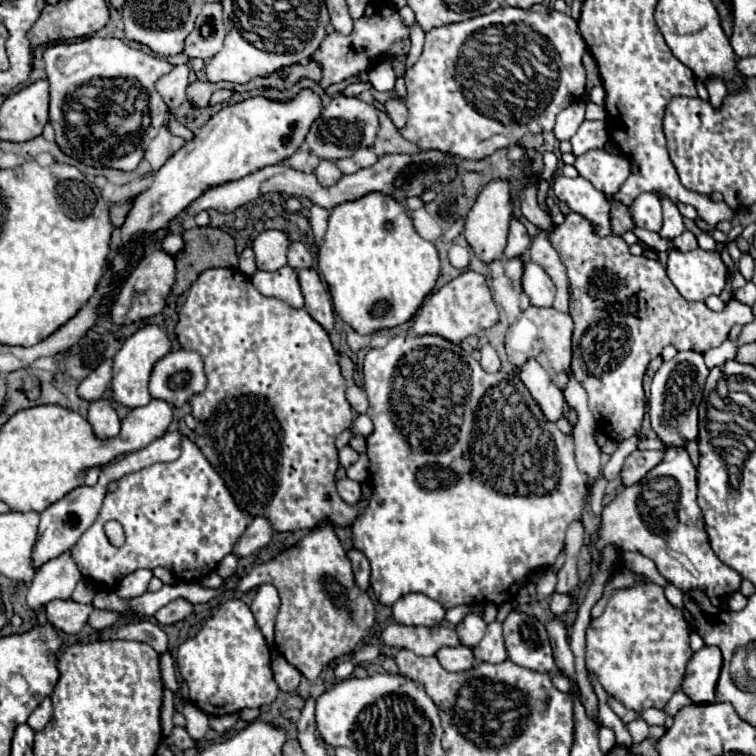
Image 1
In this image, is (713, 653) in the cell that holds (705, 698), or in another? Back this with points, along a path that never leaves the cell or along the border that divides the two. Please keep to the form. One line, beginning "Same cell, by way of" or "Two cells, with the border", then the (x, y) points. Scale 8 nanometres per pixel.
Same cell, by way of (712, 674)

